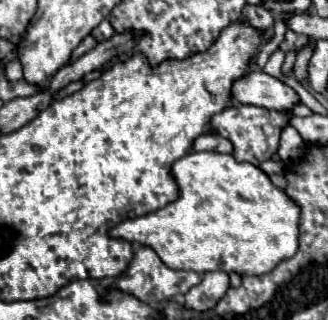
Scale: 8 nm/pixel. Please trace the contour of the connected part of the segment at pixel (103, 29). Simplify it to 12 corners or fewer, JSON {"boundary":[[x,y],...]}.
{"boundary":[[104,21],[92,31],[98,41],[114,35],[112,25]]}

